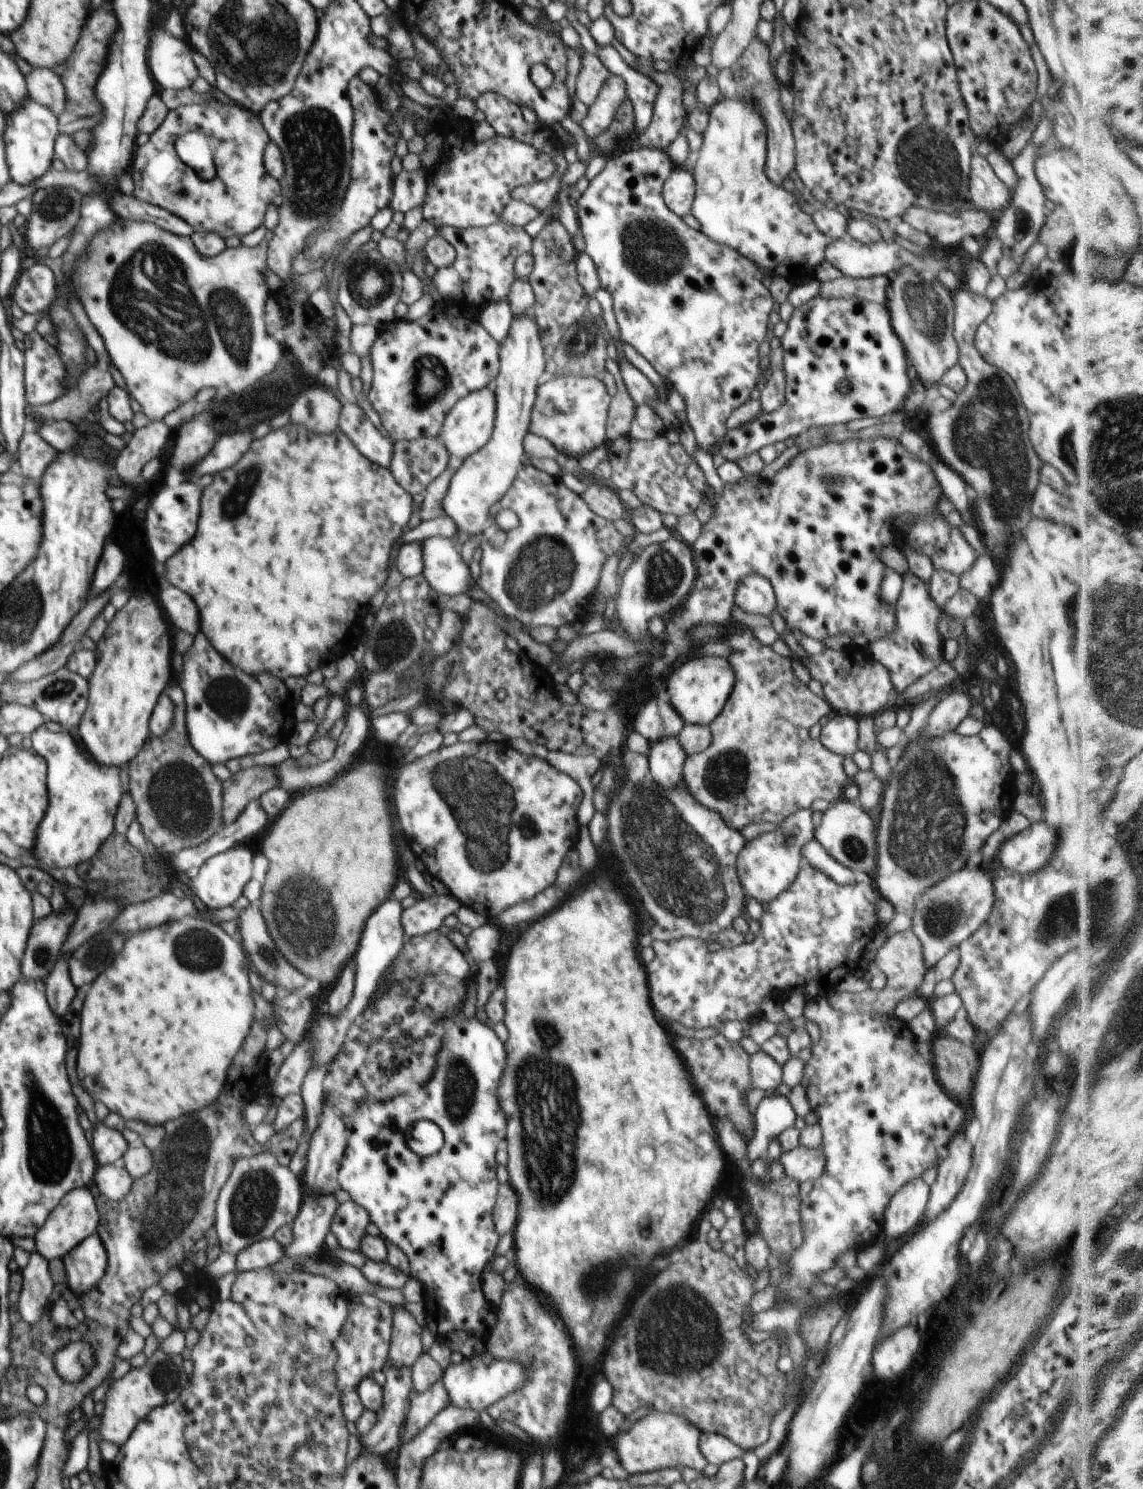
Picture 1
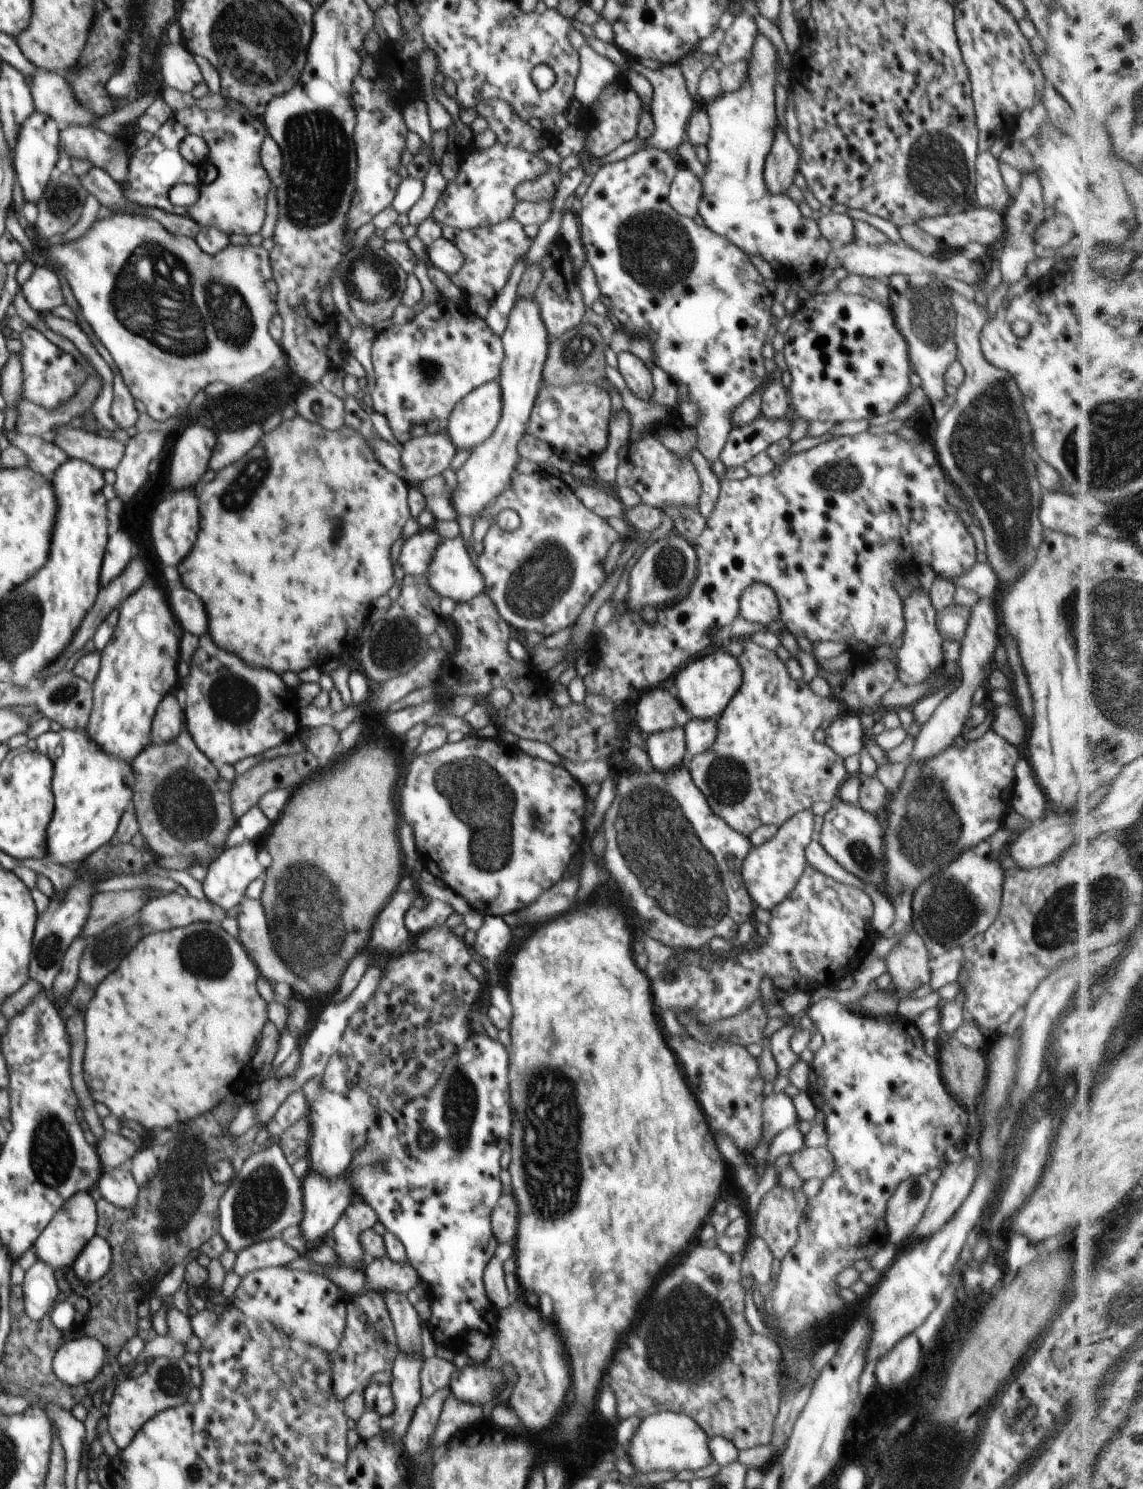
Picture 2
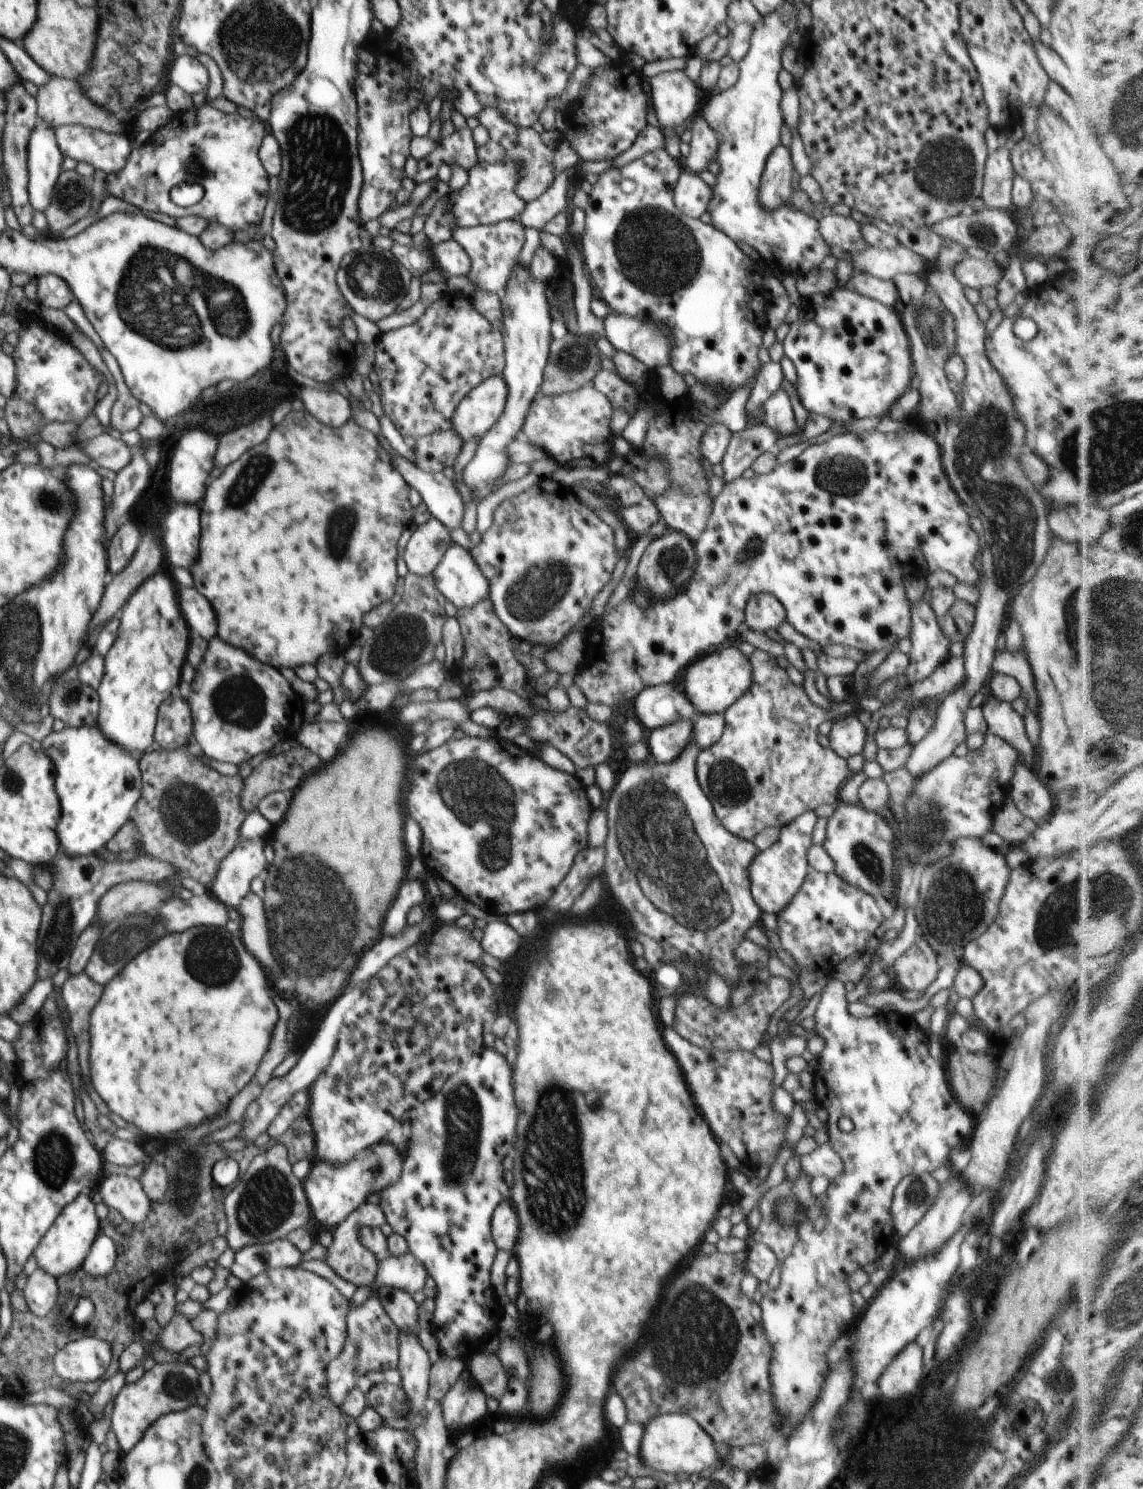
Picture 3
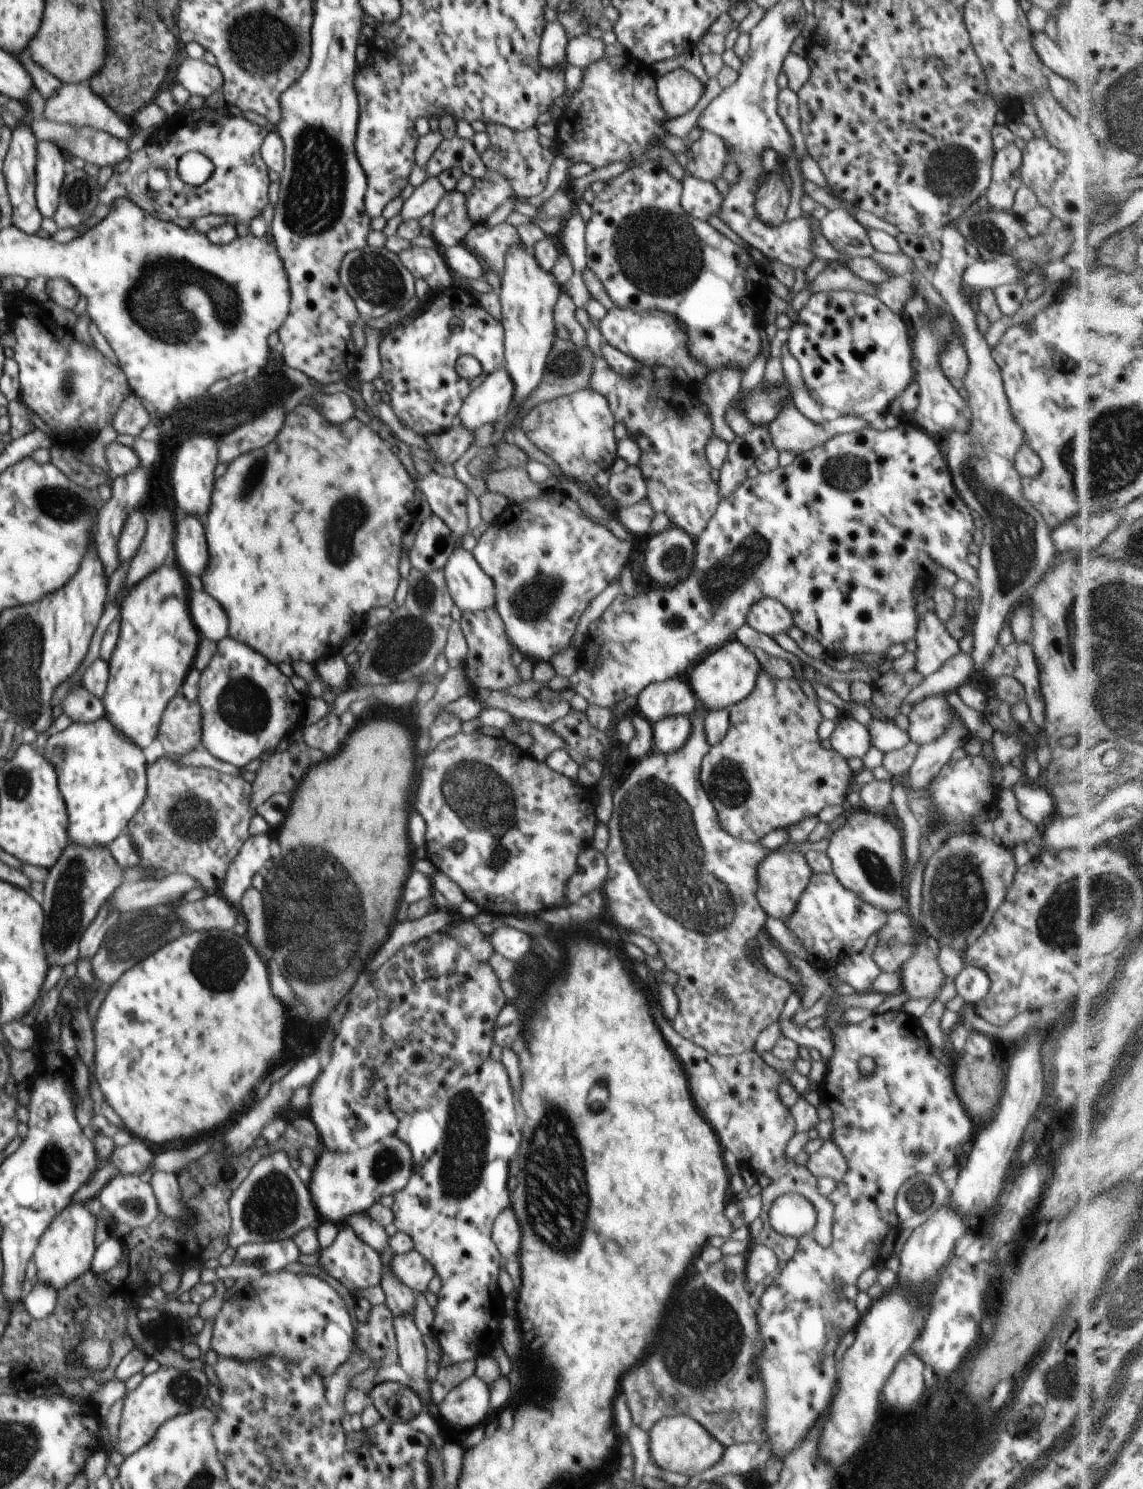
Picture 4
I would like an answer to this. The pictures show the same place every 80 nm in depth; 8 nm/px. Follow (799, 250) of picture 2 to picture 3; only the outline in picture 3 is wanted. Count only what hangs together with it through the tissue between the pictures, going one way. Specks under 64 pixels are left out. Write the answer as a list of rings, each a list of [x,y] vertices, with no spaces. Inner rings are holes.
[[[784,2],[754,25],[749,52],[736,65],[738,81],[729,90],[709,95],[702,118],[706,119],[718,140],[716,160],[720,166],[716,182],[710,188],[712,200],[706,208],[710,224],[732,241],[748,244],[761,258],[777,263],[784,274],[804,277],[816,271],[830,255],[831,247],[820,235],[819,222],[790,203],[774,212],[766,212],[758,200],[768,156],[782,144],[780,134],[784,120],[780,102],[783,91],[778,75],[783,69],[780,56],[788,46],[790,36],[798,31],[798,6],[794,5]]]

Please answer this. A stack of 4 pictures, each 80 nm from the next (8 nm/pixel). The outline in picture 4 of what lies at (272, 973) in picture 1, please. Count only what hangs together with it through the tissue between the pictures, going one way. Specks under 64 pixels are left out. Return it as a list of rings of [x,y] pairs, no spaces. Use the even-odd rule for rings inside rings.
[[[250,887],[238,904],[243,922],[247,926],[246,938],[256,948],[262,948],[264,942],[266,942],[266,926],[264,926],[262,902],[260,891]]]

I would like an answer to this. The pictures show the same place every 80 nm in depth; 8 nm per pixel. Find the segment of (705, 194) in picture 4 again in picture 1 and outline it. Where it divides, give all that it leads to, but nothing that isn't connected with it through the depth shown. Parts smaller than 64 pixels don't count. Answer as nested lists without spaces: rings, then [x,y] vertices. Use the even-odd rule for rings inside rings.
[[[674,168],[663,186],[662,196],[666,206],[678,216],[691,214],[695,199],[695,180],[688,168]]]

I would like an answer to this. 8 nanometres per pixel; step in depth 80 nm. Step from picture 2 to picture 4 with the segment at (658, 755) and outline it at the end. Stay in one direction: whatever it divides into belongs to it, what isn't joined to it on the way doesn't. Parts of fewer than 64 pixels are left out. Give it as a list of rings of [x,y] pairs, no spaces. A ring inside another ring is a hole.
[[[688,715],[667,716],[652,724],[653,752],[673,753],[680,748],[691,733]]]

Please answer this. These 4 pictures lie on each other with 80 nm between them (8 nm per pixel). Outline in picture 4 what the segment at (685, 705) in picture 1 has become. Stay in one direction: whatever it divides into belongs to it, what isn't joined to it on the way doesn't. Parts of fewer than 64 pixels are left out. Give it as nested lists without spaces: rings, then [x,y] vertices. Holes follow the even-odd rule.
[[[731,639],[721,647],[713,648],[692,670],[688,684],[696,698],[707,710],[726,709],[744,700],[756,686],[759,672],[762,670],[756,655],[740,641]]]

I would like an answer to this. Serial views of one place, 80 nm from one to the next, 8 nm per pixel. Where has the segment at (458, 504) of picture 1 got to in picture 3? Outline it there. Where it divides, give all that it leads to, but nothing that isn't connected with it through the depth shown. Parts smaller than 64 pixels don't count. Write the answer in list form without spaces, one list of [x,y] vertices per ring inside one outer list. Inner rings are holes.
[[[518,259],[516,266],[510,271],[505,293],[500,299],[503,314],[500,328],[505,348],[505,365],[502,375],[508,387],[508,398],[504,412],[481,438],[479,447],[474,454],[469,456],[467,467],[463,472],[463,482],[471,489],[475,501],[490,492],[488,485],[498,480],[510,463],[506,456],[506,446],[515,438],[522,437],[521,428],[531,402],[540,395],[540,386],[544,382],[542,372],[549,359],[549,346],[552,340],[550,326],[553,320],[551,304],[547,299],[547,284],[534,278],[529,267],[518,265]]]

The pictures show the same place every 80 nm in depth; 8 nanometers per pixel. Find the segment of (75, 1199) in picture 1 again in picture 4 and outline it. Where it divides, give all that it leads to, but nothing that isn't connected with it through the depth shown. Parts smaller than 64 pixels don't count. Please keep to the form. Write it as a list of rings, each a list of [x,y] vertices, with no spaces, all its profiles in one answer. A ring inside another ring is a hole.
[[[84,1203],[66,1205],[49,1224],[35,1248],[33,1258],[37,1266],[37,1282],[52,1287],[56,1293],[66,1288],[78,1276],[91,1270],[95,1253],[94,1232],[96,1232],[95,1216]]]

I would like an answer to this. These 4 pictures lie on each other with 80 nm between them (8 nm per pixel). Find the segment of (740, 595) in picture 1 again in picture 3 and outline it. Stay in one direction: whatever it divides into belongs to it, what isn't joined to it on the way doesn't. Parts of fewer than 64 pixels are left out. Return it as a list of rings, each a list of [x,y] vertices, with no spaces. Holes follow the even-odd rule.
[[[758,593],[748,599],[744,622],[748,628],[767,633],[776,630],[786,620],[787,612],[774,595]]]

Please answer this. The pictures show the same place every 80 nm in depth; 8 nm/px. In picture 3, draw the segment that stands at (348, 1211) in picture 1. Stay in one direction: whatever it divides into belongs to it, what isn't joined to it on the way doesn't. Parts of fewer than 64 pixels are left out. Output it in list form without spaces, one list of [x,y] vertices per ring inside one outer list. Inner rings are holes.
[[[366,1202],[360,1208],[351,1212],[346,1217],[346,1220],[343,1220],[333,1229],[333,1242],[331,1247],[327,1249],[324,1260],[326,1264],[328,1264],[338,1276],[341,1276],[348,1282],[352,1282],[352,1284],[355,1284],[358,1288],[372,1287],[377,1279],[379,1260],[374,1256],[373,1252],[366,1249],[360,1242],[359,1228],[363,1226],[380,1227],[385,1222],[387,1222],[386,1215],[378,1204]]]

